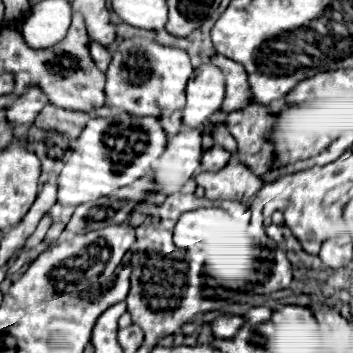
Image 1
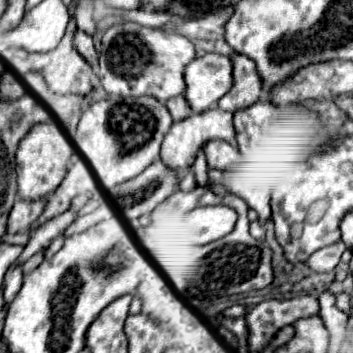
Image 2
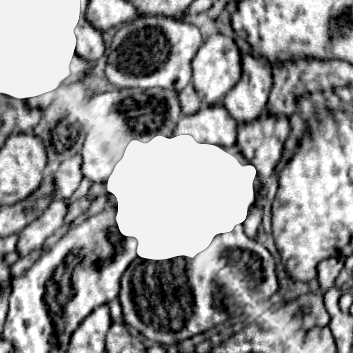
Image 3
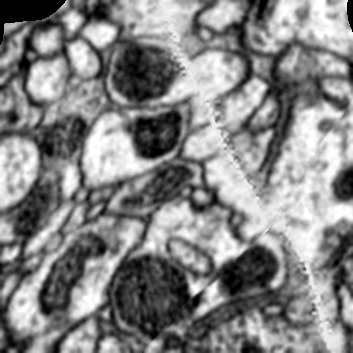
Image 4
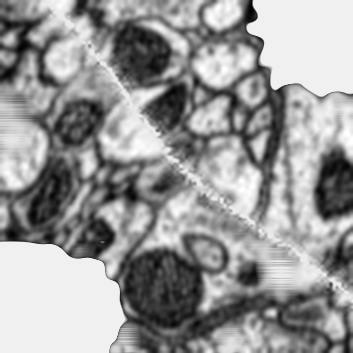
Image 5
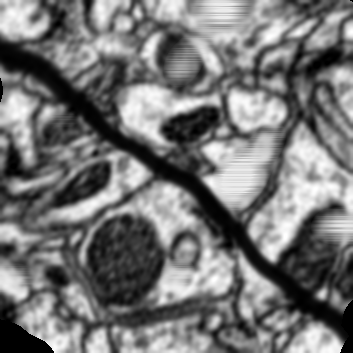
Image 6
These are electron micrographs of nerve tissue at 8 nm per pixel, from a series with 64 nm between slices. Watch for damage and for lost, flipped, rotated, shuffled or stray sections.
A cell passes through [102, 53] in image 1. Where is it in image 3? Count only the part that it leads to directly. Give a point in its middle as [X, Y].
[87, 41]

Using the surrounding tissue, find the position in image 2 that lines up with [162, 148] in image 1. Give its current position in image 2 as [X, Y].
[162, 138]

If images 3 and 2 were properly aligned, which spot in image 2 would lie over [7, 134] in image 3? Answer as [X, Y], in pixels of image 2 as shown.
[30, 118]

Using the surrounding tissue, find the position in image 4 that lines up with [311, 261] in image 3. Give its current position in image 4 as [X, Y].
[318, 243]

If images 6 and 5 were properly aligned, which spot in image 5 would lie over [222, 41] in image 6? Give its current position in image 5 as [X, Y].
[167, 13]

